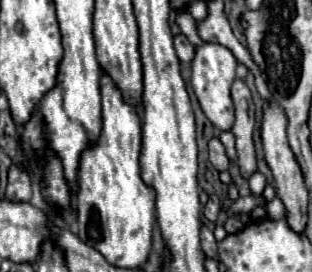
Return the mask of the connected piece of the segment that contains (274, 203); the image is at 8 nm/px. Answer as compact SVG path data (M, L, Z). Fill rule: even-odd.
M275 197L272 201L267 203L266 210L268 217L270 217L273 220L279 220L284 218L285 216L284 205L278 197Z

